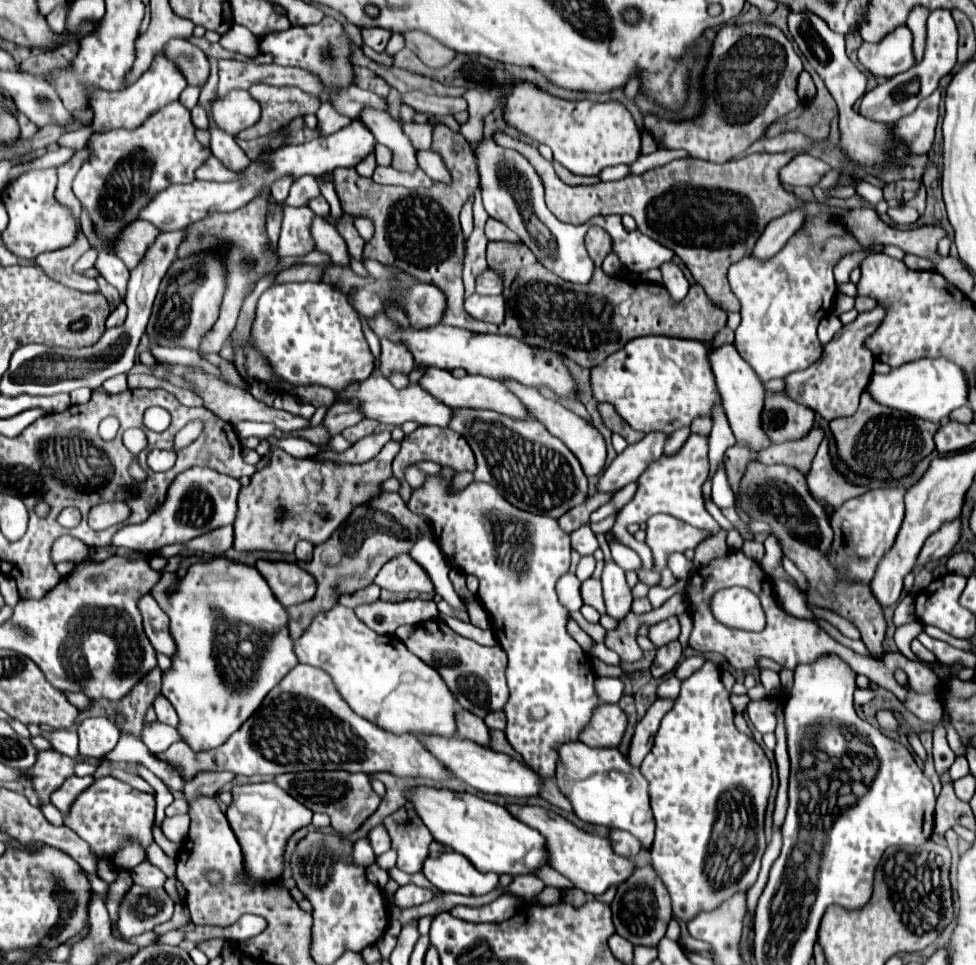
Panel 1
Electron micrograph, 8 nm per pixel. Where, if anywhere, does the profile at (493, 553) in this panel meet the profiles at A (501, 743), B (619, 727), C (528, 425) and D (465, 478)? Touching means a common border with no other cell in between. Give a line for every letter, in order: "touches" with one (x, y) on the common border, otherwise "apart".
A: touches (508, 742)
B: touches (588, 721)
C: touches (513, 504)
D: touches (459, 490)

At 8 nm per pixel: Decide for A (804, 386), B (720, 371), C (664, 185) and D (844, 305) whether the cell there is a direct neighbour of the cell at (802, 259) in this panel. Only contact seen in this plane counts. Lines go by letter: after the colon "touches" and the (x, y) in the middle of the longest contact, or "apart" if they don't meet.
A: touches (807, 366)
B: touches (748, 364)
C: touches (730, 283)
D: touches (833, 303)

